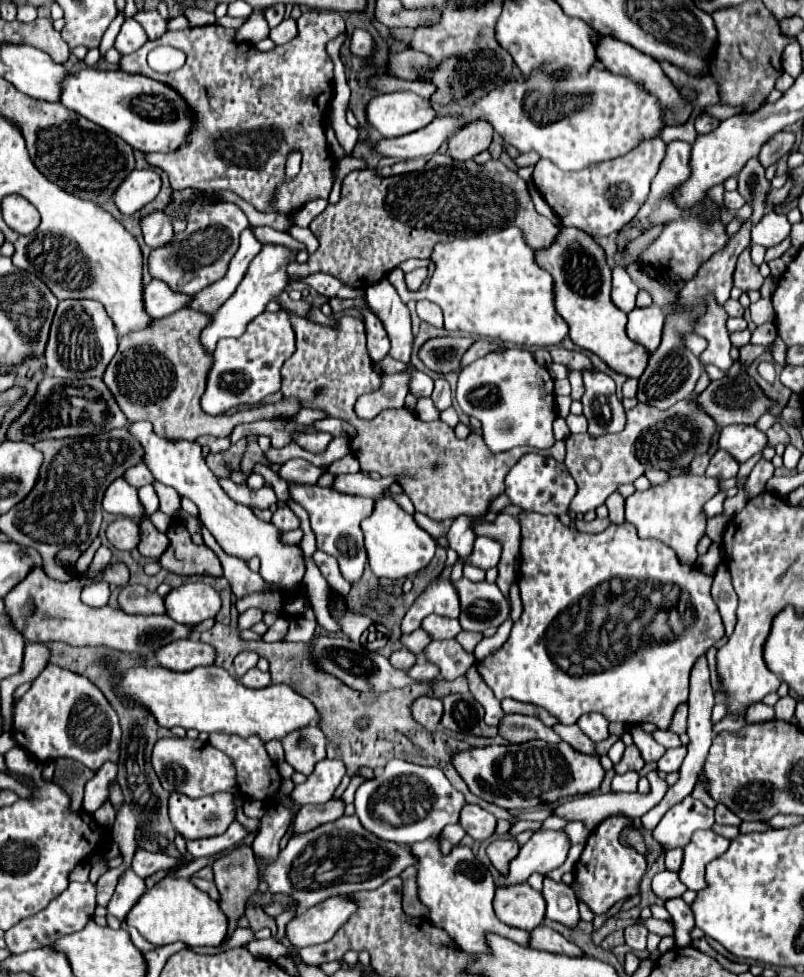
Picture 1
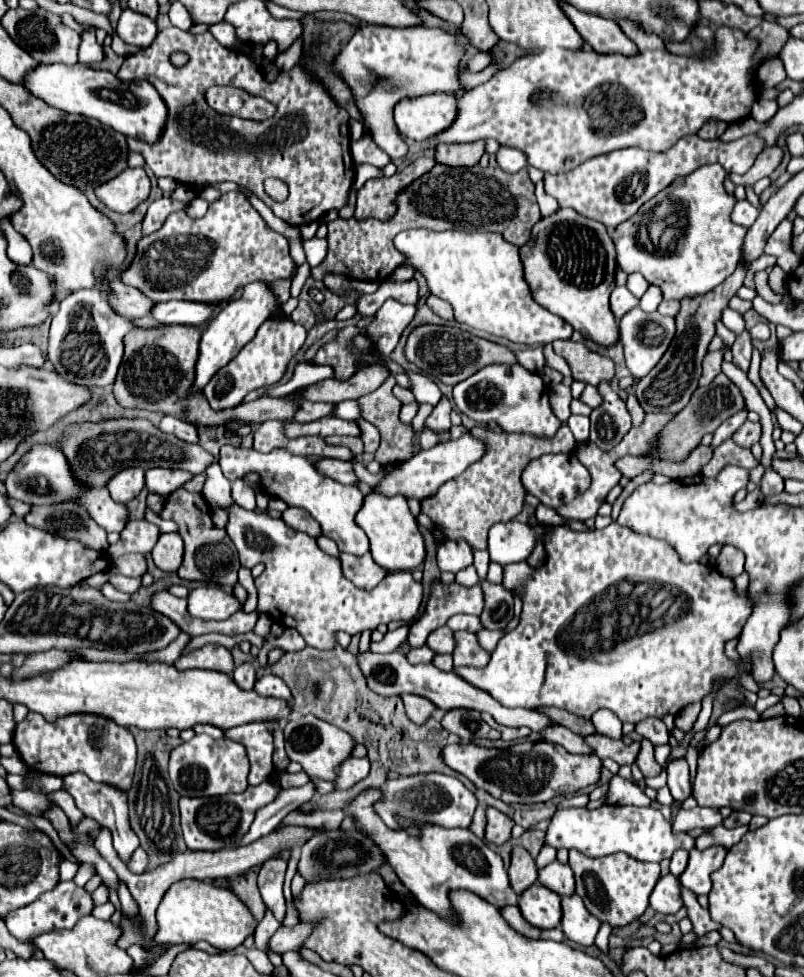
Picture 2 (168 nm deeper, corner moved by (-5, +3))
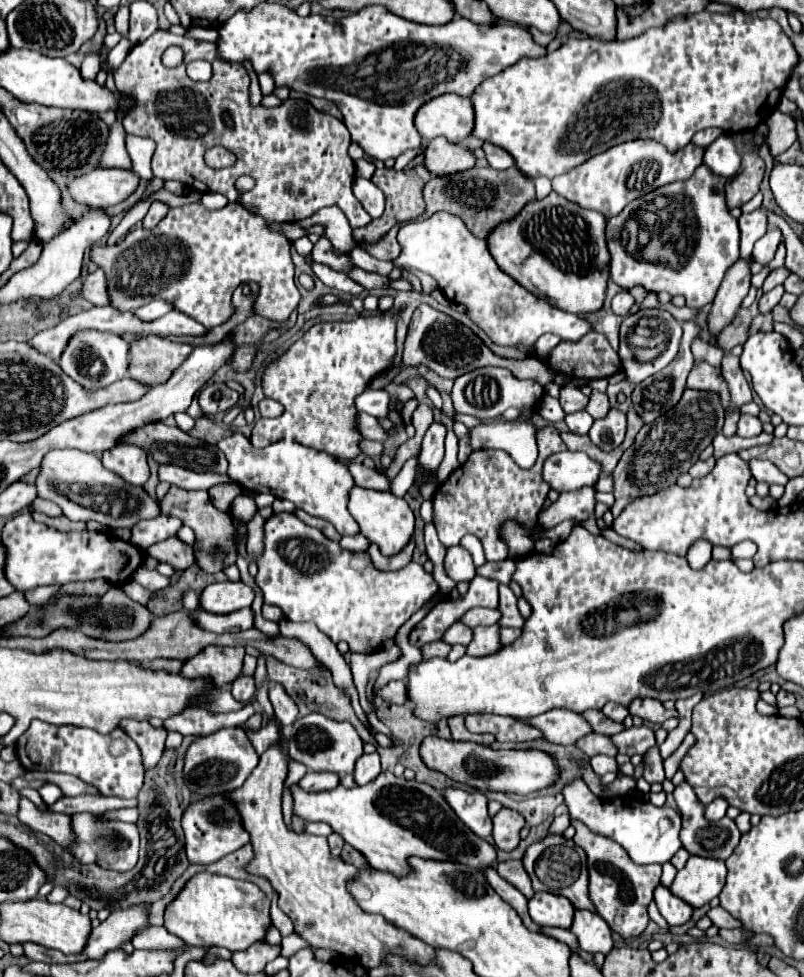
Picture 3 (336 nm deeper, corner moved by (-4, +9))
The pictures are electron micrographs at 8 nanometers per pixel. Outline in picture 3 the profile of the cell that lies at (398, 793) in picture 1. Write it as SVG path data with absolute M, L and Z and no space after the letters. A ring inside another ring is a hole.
M447 786L439 792L447 800L447 804L455 810L459 820L465 826L469 826L475 834L479 834L479 838L487 838L491 834L493 826L487 814L487 798L483 792L479 790L467 792L463 788L453 788L453 786Z

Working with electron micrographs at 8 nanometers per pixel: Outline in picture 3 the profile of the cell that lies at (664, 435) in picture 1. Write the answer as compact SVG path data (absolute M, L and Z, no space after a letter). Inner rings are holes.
M585 486L577 492L563 492L559 496L557 502L553 502L547 510L543 510L539 514L539 524L543 528L553 528L557 526L559 522L563 520L587 520L587 518L593 518L593 510L595 510L595 486Z

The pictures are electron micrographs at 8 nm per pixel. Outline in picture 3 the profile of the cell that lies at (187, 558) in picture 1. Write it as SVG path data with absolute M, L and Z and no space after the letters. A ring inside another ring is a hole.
M171 486L169 492L165 494L165 498L159 502L159 508L161 508L161 514L179 518L183 524L187 524L195 532L195 544L193 544L195 564L203 572L215 574L215 572L223 572L227 566L235 564L237 544L235 544L233 522L231 522L227 512L219 512L211 504L211 498L209 498L209 494L205 490L187 492L187 490L179 490L177 486Z

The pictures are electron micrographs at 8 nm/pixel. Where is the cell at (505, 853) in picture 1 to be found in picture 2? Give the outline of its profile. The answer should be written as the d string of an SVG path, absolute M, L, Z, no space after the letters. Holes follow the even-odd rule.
M522 846L514 848L508 876L510 876L510 886L518 896L536 882L536 878L538 878L536 870L538 870L536 862L532 860L532 856L526 850Z

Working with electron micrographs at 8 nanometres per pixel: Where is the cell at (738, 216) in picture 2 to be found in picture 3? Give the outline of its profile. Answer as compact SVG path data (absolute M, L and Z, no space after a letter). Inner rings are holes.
M757 208L749 214L739 216L739 230L741 230L741 258L747 258L753 250L753 244L765 234L767 230L767 216L763 208Z

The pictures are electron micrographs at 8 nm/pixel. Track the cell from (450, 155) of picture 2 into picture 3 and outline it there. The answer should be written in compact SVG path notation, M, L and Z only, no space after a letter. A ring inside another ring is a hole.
M435 138L425 148L425 166L431 174L453 174L475 166L475 156L463 144Z

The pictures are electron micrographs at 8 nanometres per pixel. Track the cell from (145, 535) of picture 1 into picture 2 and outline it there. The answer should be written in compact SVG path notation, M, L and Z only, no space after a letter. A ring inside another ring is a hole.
M162 534L152 550L154 564L164 572L176 572L182 564L184 542L180 534Z

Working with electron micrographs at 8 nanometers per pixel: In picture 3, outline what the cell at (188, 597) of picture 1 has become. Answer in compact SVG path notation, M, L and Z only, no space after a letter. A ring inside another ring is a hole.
M243 582L209 584L199 596L201 608L213 614L229 614L241 608L249 608L253 602L253 590Z

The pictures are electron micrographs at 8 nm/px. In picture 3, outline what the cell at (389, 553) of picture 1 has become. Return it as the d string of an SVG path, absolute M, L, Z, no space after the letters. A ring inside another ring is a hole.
M355 486L351 490L349 498L349 512L361 526L361 534L379 546L381 554L385 556L395 556L399 554L411 540L413 540L413 530L415 530L415 518L409 508L409 504L403 498L395 498L389 492L379 492L379 490L367 490Z

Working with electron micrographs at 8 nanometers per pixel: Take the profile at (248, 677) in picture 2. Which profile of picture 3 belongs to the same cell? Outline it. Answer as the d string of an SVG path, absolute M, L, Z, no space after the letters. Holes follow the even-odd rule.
M239 674L239 676L231 682L231 692L233 692L235 700L239 700L239 702L253 698L255 690L257 690L257 688L255 688L255 676Z

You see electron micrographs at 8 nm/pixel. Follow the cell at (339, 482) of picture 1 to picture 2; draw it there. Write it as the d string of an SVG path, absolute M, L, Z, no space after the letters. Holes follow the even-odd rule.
M466 432L462 438L458 440L446 440L446 442L440 442L436 444L434 448L430 450L422 450L420 454L412 456L410 460L406 460L402 466L398 466L392 474L388 474L378 486L376 486L376 492L384 494L384 496L404 496L404 498L414 498L414 500L424 500L432 494L438 492L438 488L460 476L470 464L474 464L476 460L480 460L486 452L486 444L484 440L472 436L472 432Z

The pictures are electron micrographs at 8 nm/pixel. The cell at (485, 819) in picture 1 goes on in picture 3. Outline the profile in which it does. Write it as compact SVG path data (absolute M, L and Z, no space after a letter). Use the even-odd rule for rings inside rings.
M501 808L493 816L493 840L499 850L513 850L519 844L519 830L525 826L523 816L517 810Z

